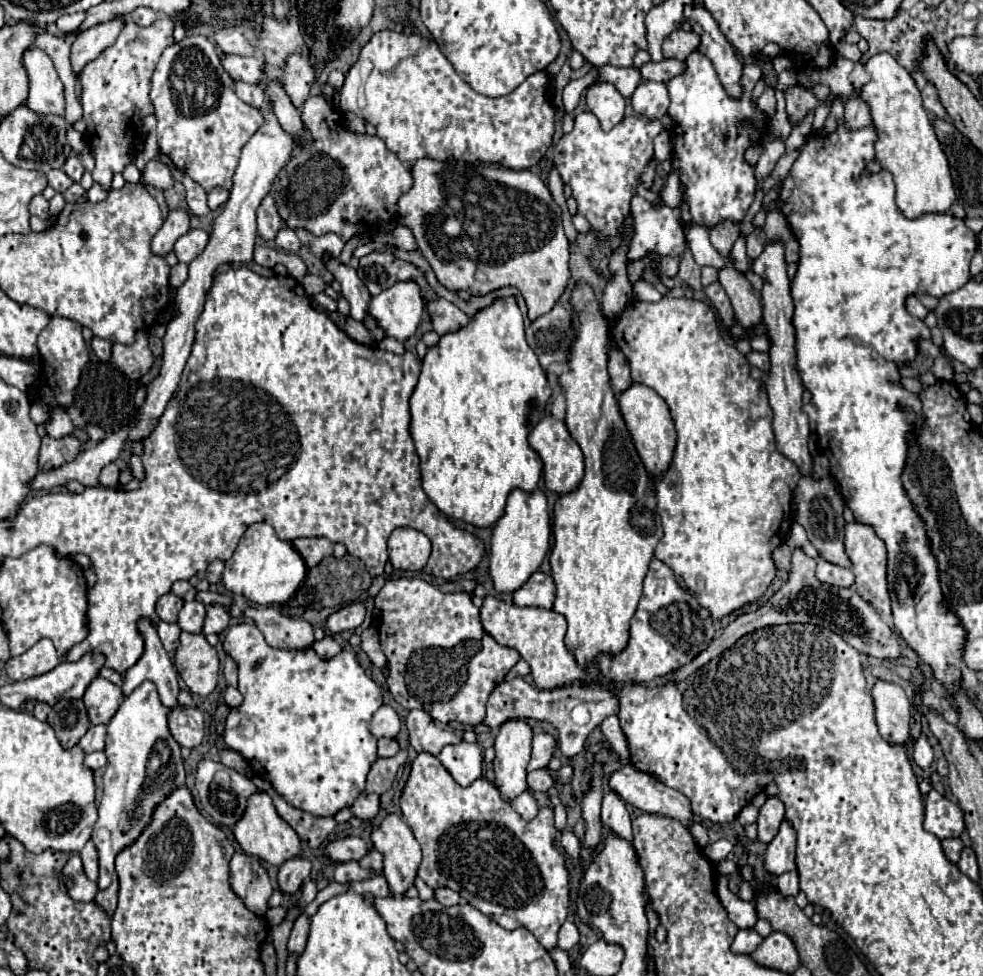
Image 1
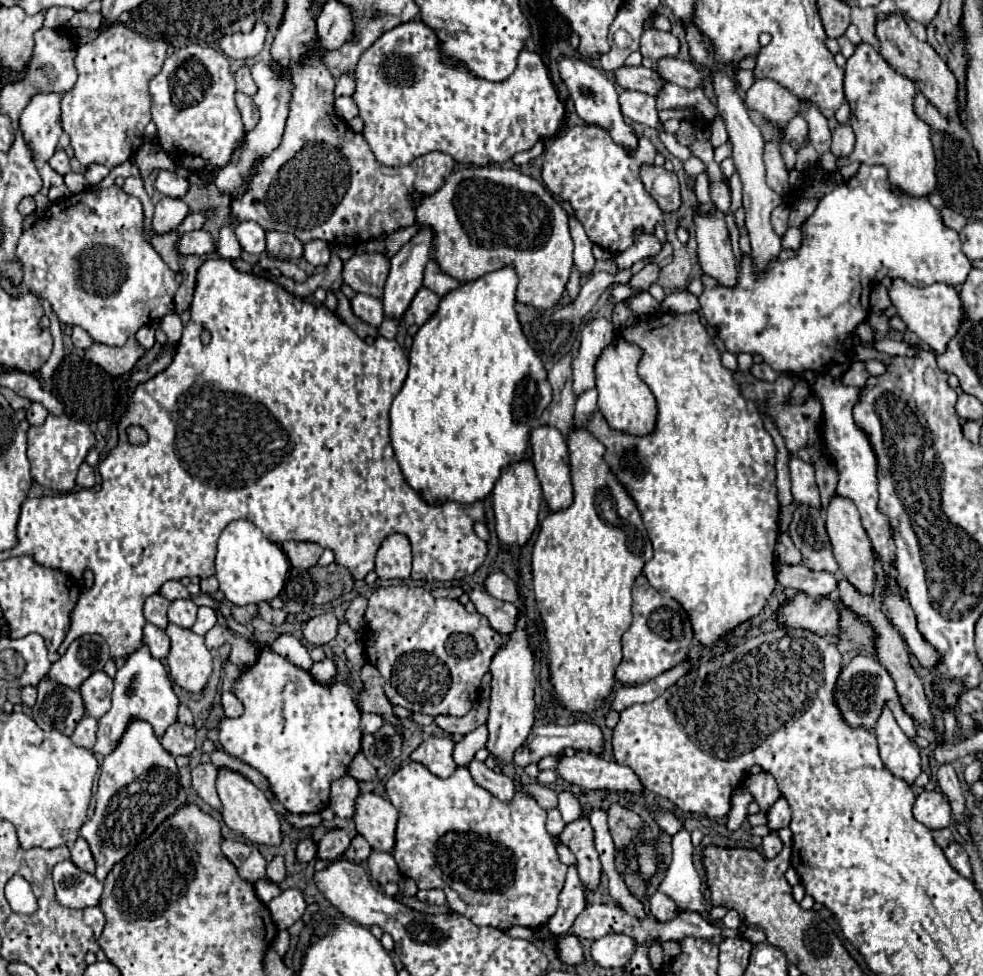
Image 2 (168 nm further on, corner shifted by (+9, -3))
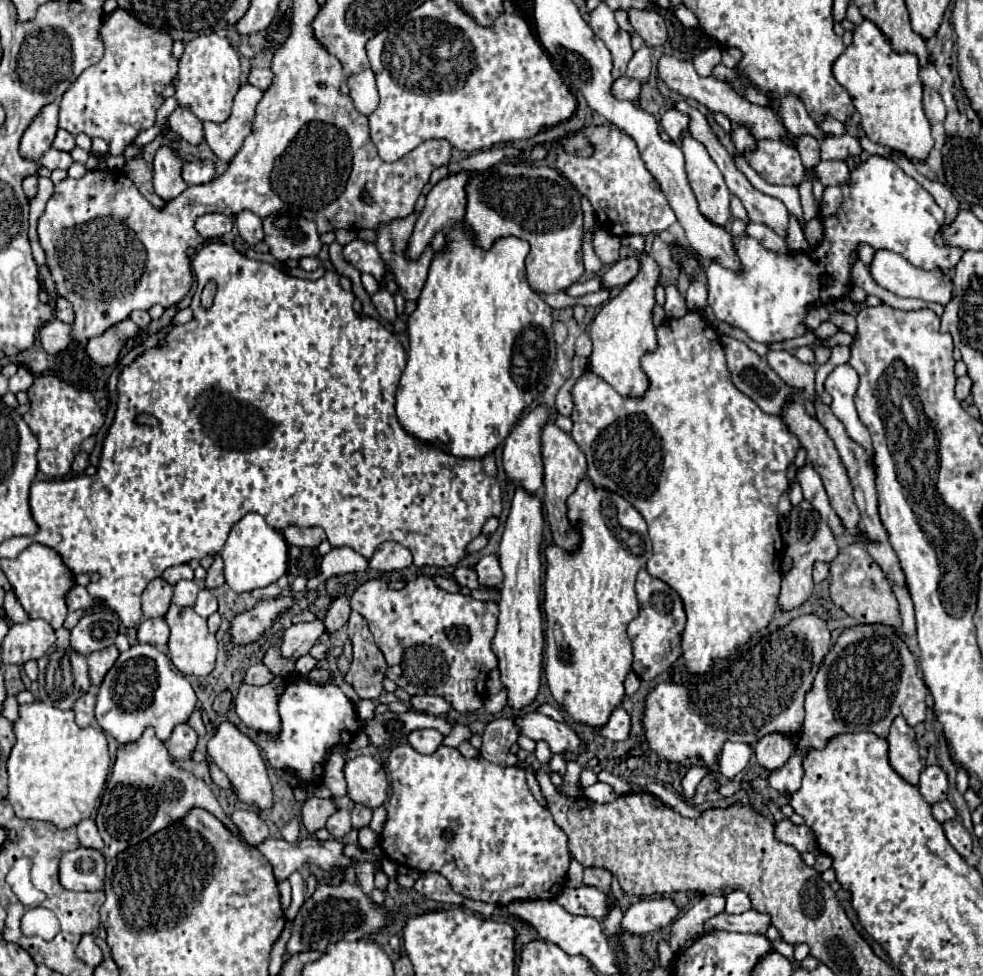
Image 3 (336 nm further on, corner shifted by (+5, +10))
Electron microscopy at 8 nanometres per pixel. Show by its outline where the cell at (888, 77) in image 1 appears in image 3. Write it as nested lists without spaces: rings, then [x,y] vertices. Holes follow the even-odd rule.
[[[863,21],[853,31],[853,43],[835,61],[833,75],[853,97],[865,135],[881,145],[901,151],[907,159],[925,161],[933,149],[931,123],[923,111],[923,83],[915,55],[897,55],[891,51],[885,35],[871,21]]]

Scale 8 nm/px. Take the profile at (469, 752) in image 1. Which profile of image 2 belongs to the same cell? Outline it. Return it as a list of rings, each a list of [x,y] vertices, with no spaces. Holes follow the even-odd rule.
[[[429,736],[411,752],[411,760],[423,764],[435,776],[447,778],[455,770],[455,762],[453,762],[451,754],[453,754],[451,738]]]

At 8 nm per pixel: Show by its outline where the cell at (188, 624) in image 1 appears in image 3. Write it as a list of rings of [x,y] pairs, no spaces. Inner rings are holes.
[[[181,581],[175,585],[173,603],[179,607],[193,607],[199,591],[201,591],[201,587],[195,581]]]

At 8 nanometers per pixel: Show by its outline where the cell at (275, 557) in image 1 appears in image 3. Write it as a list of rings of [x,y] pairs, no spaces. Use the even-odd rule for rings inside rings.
[[[247,513],[239,523],[233,525],[221,557],[225,561],[225,581],[235,593],[267,587],[287,571],[287,543],[283,533],[271,529],[257,513]]]

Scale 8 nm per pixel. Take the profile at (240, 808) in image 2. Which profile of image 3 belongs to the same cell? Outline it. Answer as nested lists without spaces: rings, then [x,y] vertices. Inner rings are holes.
[[[221,723],[217,733],[207,745],[211,761],[229,777],[231,787],[241,803],[253,805],[257,809],[271,809],[273,807],[273,785],[267,775],[265,761],[261,757],[261,749],[253,743],[253,739],[245,733],[241,733],[233,723]]]

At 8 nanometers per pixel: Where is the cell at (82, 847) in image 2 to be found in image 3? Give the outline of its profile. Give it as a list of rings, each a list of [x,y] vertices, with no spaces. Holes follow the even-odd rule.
[[[85,819],[77,825],[77,839],[81,847],[89,847],[89,849],[103,849],[103,839],[97,833],[95,821],[93,819]]]

